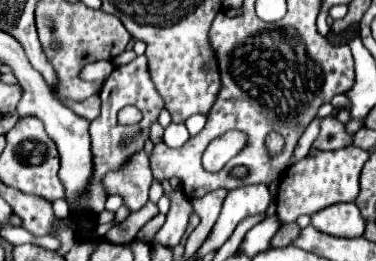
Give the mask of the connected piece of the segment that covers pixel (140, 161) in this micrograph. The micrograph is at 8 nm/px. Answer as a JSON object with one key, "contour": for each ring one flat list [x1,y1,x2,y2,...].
{"contour":[[140,150,134,156,130,156,130,160,124,164,124,168,120,168,116,172,108,172,102,178,102,186,108,196,120,194,124,205,131,212,135,212,148,202,152,181,153,175,150,164,148,164,148,156,144,150]]}

